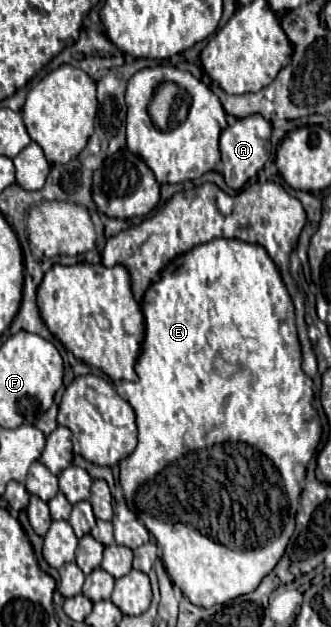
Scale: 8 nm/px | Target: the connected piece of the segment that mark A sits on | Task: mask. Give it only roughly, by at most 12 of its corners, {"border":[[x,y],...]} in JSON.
{"border":[[260,114],[219,139],[220,174],[240,190],[268,160],[272,126]]}

